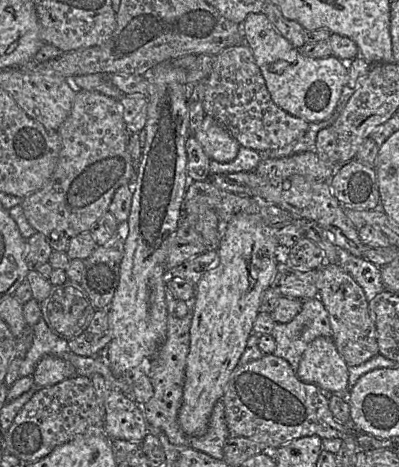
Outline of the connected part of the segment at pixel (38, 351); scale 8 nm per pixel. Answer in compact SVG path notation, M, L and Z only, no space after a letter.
M41 318L32 327L33 340L20 366L19 377L32 376L38 362L45 356L66 357L68 340L56 336Z

